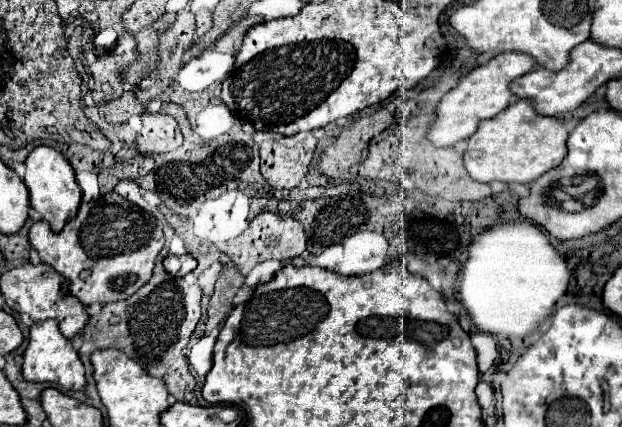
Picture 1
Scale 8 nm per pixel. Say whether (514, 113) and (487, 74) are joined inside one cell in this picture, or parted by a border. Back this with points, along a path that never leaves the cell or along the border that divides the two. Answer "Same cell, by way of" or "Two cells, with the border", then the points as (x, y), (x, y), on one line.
Two cells, with the border (464, 143), (466, 139), (473, 136), (477, 131), (477, 126), (483, 120), (493, 119), (493, 116), (503, 112), (509, 104), (512, 104), (513, 98)

